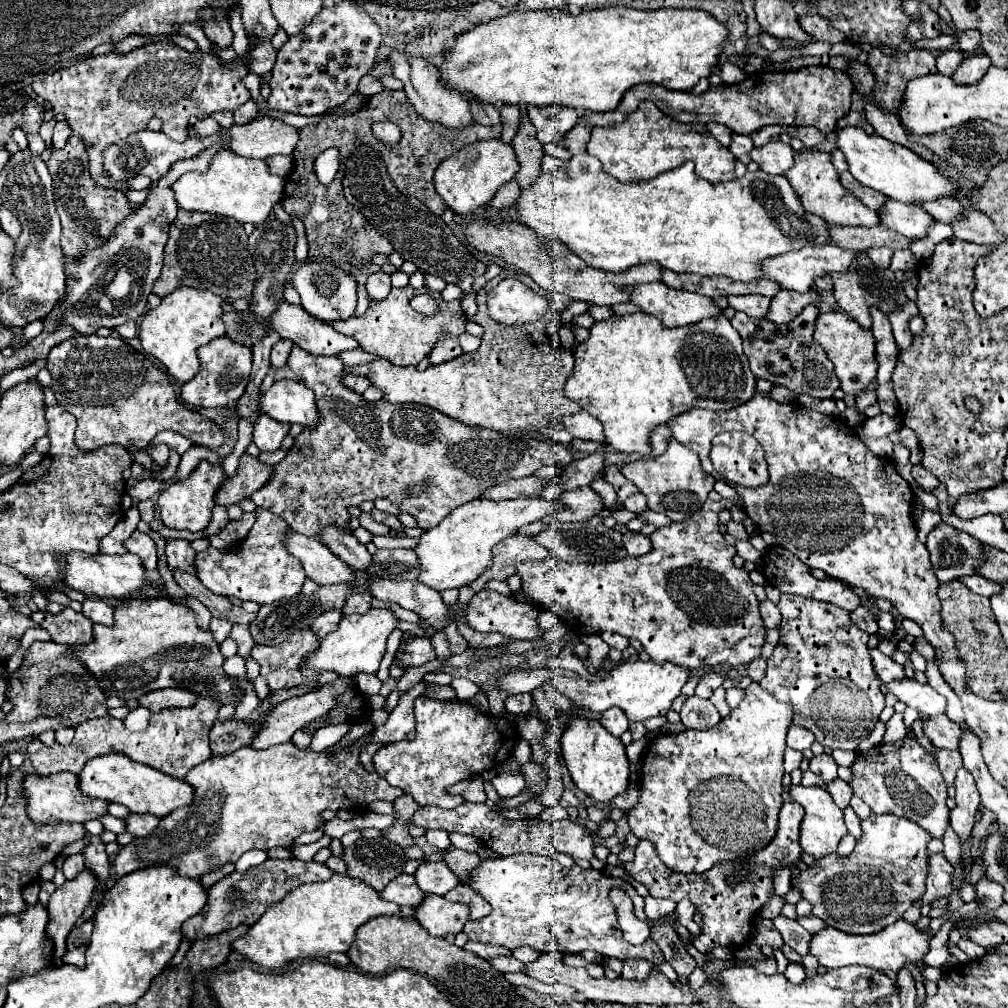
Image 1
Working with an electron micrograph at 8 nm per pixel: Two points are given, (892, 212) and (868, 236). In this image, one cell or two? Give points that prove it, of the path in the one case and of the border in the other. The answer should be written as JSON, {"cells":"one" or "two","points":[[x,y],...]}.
{"cells":"two","points":[[880,224],[883,224],[885,227],[888,227],[889,229],[892,229],[893,231],[896,231],[897,233],[904,235],[906,238],[911,239]]}

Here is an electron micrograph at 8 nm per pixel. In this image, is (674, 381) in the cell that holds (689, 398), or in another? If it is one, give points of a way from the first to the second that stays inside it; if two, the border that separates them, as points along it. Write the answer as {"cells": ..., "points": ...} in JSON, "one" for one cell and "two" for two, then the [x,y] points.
{"cells":"one","points":[[680,388]]}

